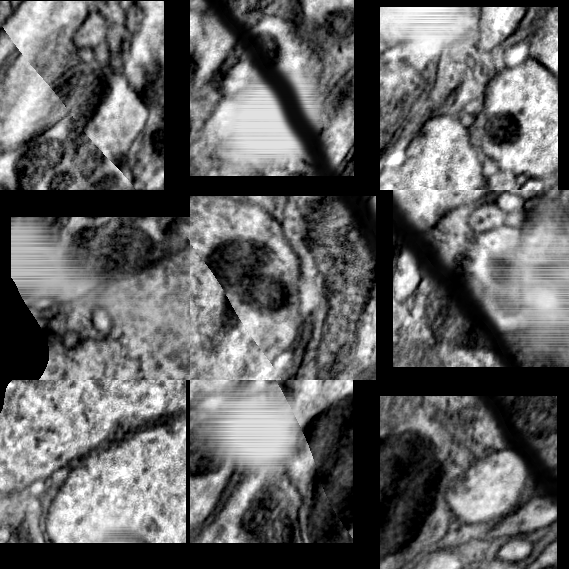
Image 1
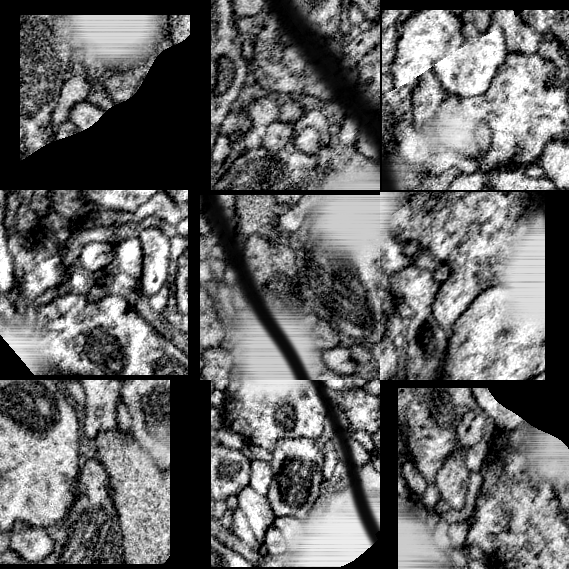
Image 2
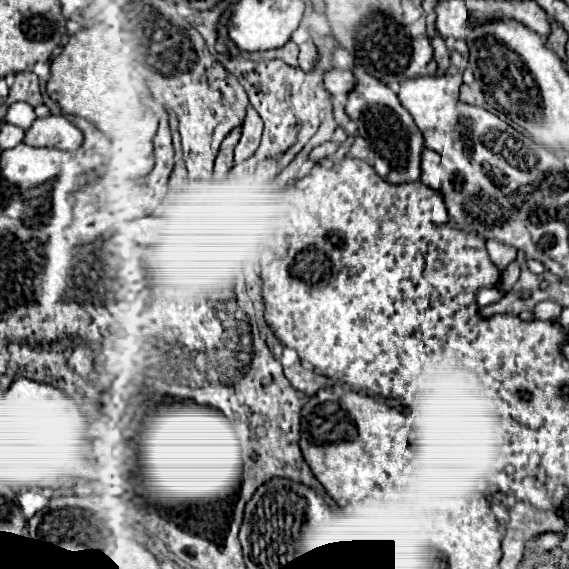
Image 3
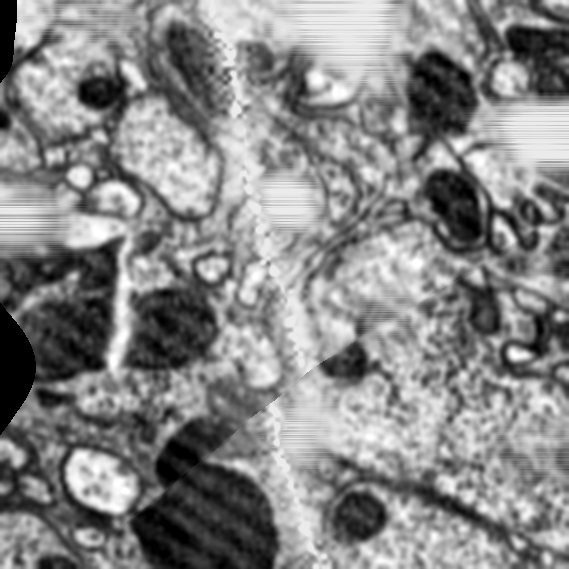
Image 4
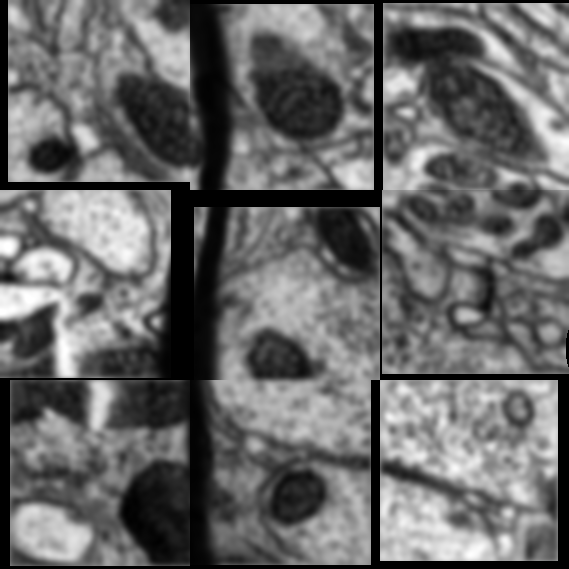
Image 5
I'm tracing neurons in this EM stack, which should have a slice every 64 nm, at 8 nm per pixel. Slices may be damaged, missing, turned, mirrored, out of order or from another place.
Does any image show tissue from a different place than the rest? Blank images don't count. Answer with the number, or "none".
2

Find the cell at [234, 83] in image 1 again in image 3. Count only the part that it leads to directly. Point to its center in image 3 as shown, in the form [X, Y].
[337, 83]

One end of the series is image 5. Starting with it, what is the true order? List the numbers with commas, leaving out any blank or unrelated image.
5, 4, 3, 1

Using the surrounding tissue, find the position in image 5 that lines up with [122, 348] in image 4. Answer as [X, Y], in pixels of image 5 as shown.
[103, 412]

